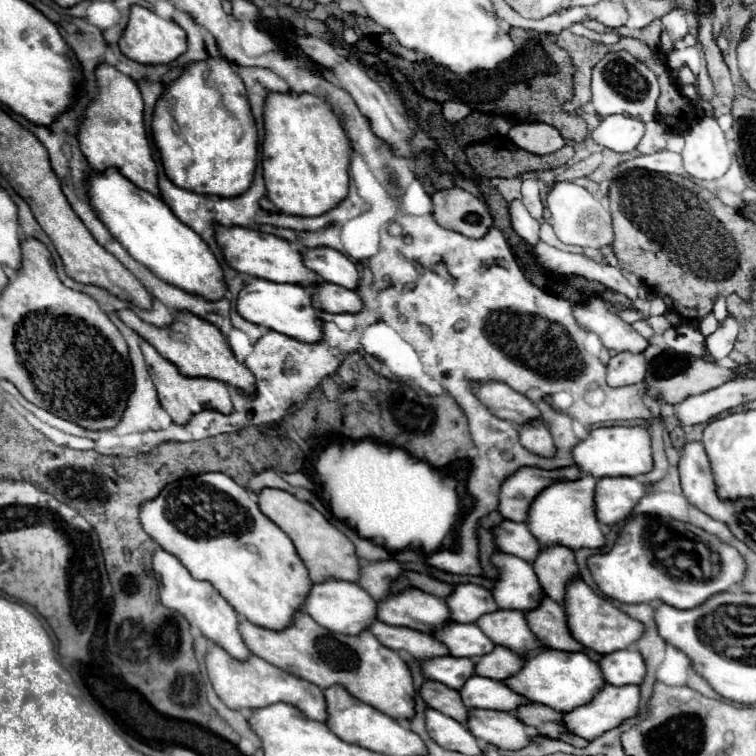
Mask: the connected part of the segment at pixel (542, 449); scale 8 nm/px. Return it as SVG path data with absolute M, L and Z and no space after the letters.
M530 420L530 422L522 424L518 430L518 436L520 436L520 444L534 454L552 456L556 450L552 436L542 420Z

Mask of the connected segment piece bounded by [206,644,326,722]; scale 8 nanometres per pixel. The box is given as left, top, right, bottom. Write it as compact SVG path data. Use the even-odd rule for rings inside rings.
M214 644L206 652L206 670L208 670L208 678L212 682L214 692L232 710L240 710L240 708L252 710L252 708L270 706L274 702L286 702L302 710L310 720L320 720L320 722L326 720L326 702L318 686L298 676L292 676L254 654L250 654L248 660L236 660L224 648Z

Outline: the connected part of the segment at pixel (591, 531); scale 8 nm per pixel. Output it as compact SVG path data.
M582 476L578 480L562 480L546 486L538 496L534 498L530 512L528 512L528 528L534 532L534 538L544 544L562 544L572 550L576 548L600 548L604 546L604 534L600 530L600 524L594 514L594 476Z

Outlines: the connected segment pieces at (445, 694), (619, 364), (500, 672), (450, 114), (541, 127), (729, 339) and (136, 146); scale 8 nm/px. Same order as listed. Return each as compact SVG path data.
M426 680L420 688L420 696L430 708L442 712L444 716L450 716L458 722L466 722L468 710L462 704L460 694L456 690L444 686L440 682L434 682L434 680Z
M628 352L614 354L606 364L606 372L608 372L608 380L606 380L608 386L620 388L620 386L638 384L646 376L646 358L644 354L634 356Z
M496 646L492 652L488 652L486 656L476 658L476 666L474 672L478 676L484 678L492 678L492 680L504 680L512 674L518 672L518 668L522 668L522 658L516 652L510 652L508 648Z
M444 102L442 104L442 110L444 110L444 118L450 122L450 124L456 124L460 120L464 120L468 116L468 106L462 104L462 102Z
M526 122L514 126L508 136L514 144L532 154L552 154L560 150L560 132L544 122Z
M728 318L712 336L706 338L706 346L708 352L712 356L712 360L724 360L736 342L736 334L738 334L738 324L734 322L734 318Z
M98 64L94 74L96 74L98 96L88 104L88 108L84 112L84 118L82 118L82 124L78 128L78 142L80 142L82 154L86 156L86 160L90 162L90 166L94 170L106 170L108 166L116 166L138 188L148 190L152 194L158 194L156 164L152 160L152 150L150 150L148 136L146 136L146 130L144 130L144 104L142 104L142 96L140 96L140 90L136 86L136 82L130 76L122 74L118 68L110 66L110 64Z

